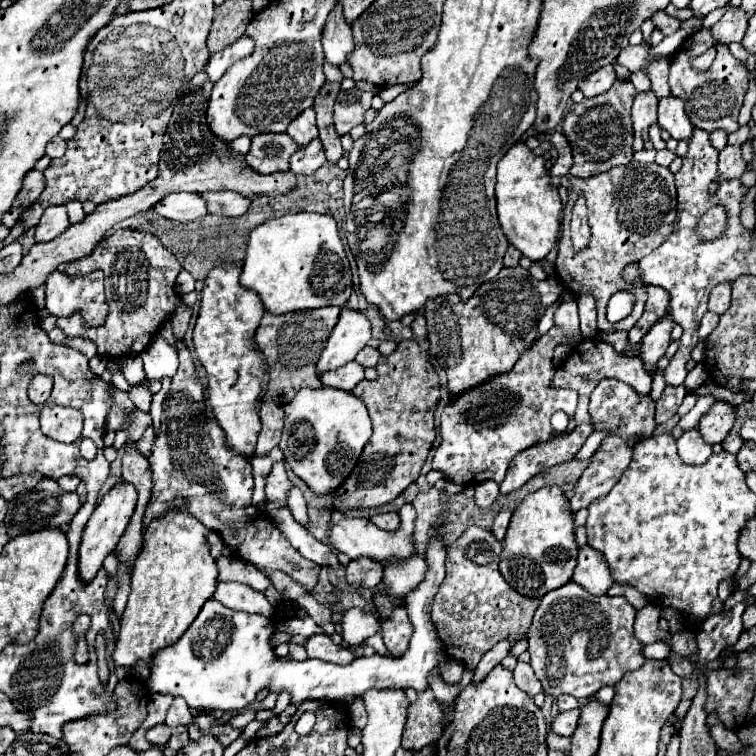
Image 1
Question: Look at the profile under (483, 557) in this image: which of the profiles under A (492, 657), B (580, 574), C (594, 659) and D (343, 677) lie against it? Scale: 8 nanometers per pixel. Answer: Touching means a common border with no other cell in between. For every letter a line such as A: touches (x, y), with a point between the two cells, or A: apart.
A: touches (490, 649)
B: apart
C: touches (532, 617)
D: touches (432, 603)

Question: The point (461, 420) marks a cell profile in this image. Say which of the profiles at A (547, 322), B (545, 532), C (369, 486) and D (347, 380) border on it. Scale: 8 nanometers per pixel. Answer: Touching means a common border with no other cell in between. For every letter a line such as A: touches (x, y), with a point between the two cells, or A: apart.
A: touches (547, 330)
B: apart
C: touches (437, 424)
D: apart

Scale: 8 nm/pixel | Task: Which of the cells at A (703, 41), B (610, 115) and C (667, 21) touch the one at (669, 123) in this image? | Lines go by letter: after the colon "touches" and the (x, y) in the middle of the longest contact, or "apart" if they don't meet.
A: touches (684, 109)
B: apart
C: apart

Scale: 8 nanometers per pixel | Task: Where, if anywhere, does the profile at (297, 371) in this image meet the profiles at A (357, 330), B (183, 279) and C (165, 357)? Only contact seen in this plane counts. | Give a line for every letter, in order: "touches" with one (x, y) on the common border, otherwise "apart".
A: touches (325, 344)
B: apart
C: apart

